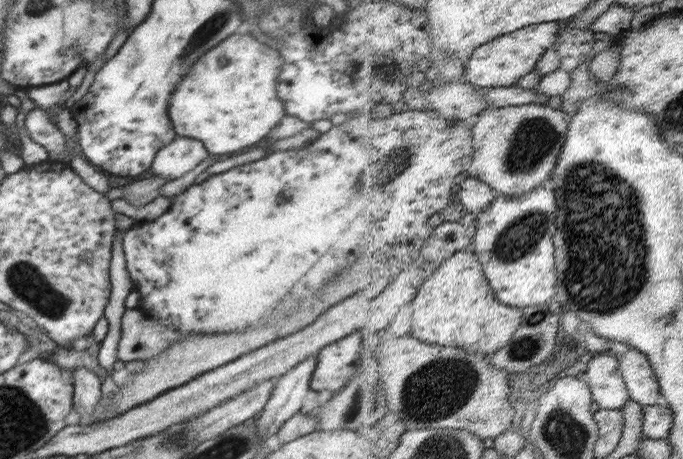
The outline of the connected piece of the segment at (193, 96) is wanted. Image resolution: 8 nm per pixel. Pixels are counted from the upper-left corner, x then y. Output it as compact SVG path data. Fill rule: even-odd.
M244 29L234 32L212 50L198 57L175 86L168 100L167 114L178 137L196 138L210 154L230 154L260 142L284 116L284 106L276 96L276 79L282 71L282 56L278 50L244 34Z

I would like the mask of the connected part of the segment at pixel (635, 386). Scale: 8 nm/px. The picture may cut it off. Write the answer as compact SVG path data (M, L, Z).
M635 347L620 356L622 373L632 399L644 405L655 405L663 394L658 373L654 370L650 357Z

